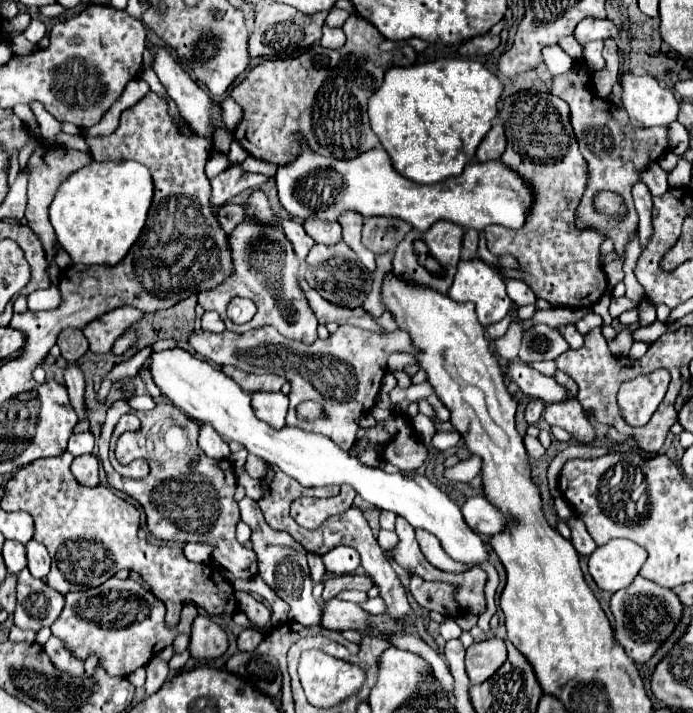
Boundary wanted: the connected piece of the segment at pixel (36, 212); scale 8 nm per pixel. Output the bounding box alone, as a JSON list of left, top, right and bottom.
[25,141,91,263]

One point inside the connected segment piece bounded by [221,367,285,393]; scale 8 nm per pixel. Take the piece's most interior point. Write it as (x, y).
(249, 383)

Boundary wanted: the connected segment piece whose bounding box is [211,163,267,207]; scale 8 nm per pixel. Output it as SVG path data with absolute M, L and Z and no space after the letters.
M239 163L231 165L229 169L225 169L223 173L219 173L217 177L211 179L211 187L213 187L211 205L219 207L245 189L259 189L261 183L265 183L265 181L267 181L265 175L245 175L245 171L241 171Z

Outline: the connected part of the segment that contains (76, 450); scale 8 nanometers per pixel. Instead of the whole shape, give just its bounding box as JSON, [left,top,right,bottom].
[67,431,95,457]

